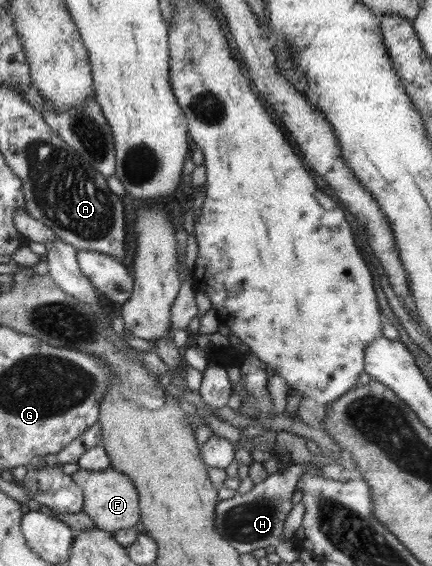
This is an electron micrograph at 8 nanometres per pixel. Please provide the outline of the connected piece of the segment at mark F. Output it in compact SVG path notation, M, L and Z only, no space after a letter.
M80 468L71 478L83 490L83 511L91 517L98 529L108 534L116 534L118 530L140 526L139 494L126 474L113 468L106 468L100 472Z

